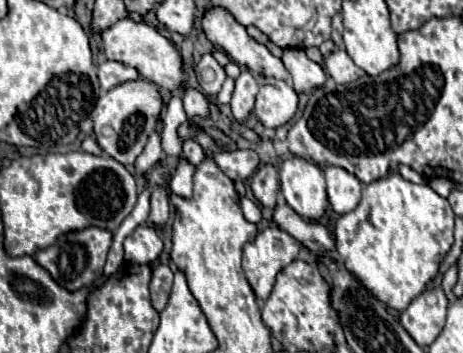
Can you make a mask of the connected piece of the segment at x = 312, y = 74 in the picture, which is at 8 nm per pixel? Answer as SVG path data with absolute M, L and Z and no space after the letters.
M283 49L283 65L291 73L295 91L311 91L325 83L325 71L321 65L311 61L303 49Z

